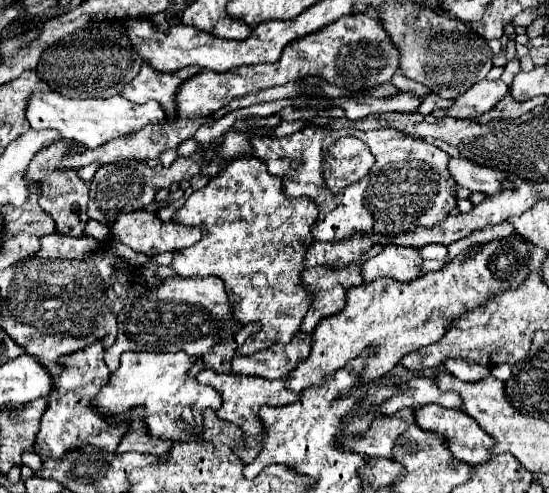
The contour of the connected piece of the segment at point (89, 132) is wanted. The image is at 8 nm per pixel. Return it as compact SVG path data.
M34 93L28 99L26 119L30 121L32 129L58 129L64 139L76 139L84 143L88 149L96 149L110 139L118 139L124 135L132 135L142 131L146 125L166 123L168 117L160 103L132 103L122 95L114 95L108 99L70 99L60 93Z

